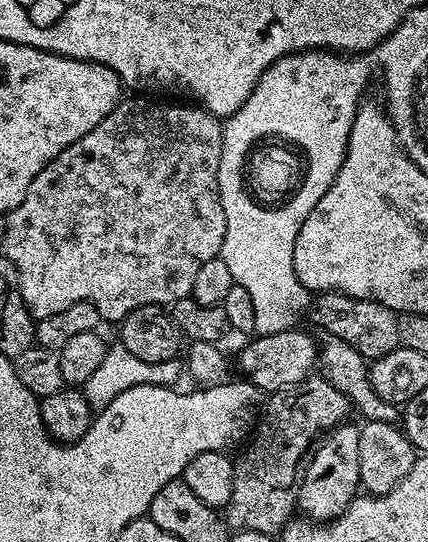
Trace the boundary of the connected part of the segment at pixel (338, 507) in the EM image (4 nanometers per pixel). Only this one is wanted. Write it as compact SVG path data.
M345 421L329 431L323 442L313 450L296 498L301 516L317 523L329 523L330 520L338 518L349 507L352 500L357 498L361 490L358 469L359 436L360 427L352 424L352 421Z

